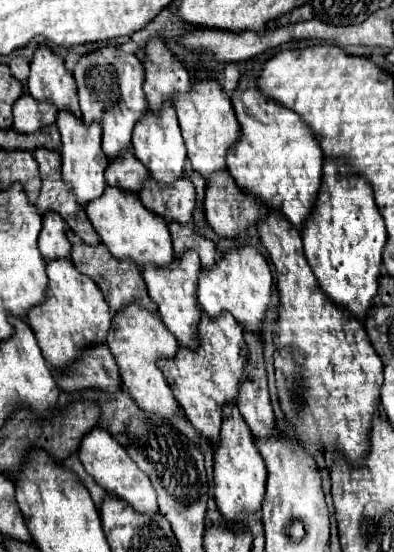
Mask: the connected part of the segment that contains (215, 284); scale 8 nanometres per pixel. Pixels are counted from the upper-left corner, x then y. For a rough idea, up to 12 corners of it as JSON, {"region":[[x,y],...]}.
{"region":[[254,246],[200,268],[198,304],[260,330],[272,296]]}

